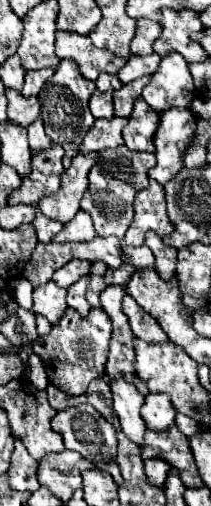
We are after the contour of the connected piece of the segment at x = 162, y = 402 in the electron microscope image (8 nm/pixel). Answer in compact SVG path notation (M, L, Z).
M148 393L142 405L142 419L148 429L164 431L174 425L174 407L170 403L170 395L166 393Z

